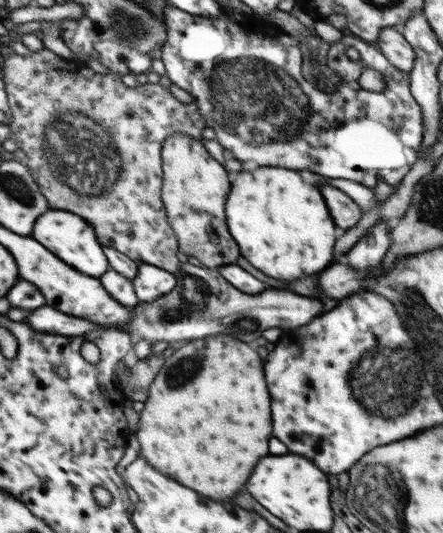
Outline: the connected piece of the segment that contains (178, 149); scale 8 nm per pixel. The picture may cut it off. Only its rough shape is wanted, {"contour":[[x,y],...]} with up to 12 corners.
{"contour":[[170,134],[162,202],[180,251],[236,264],[232,176],[203,139]]}

